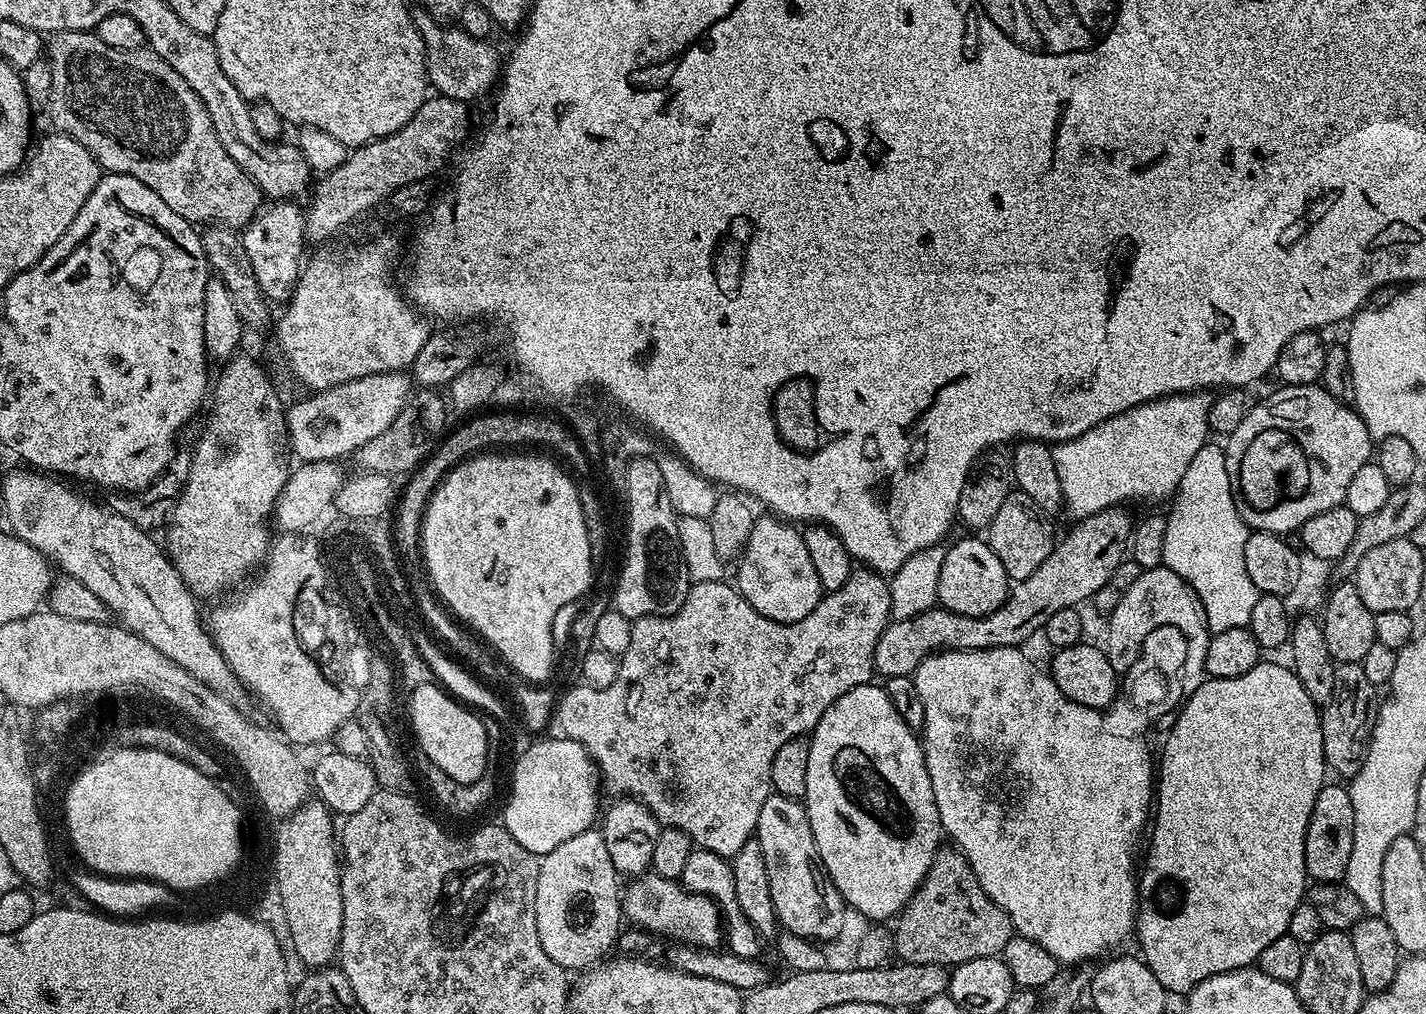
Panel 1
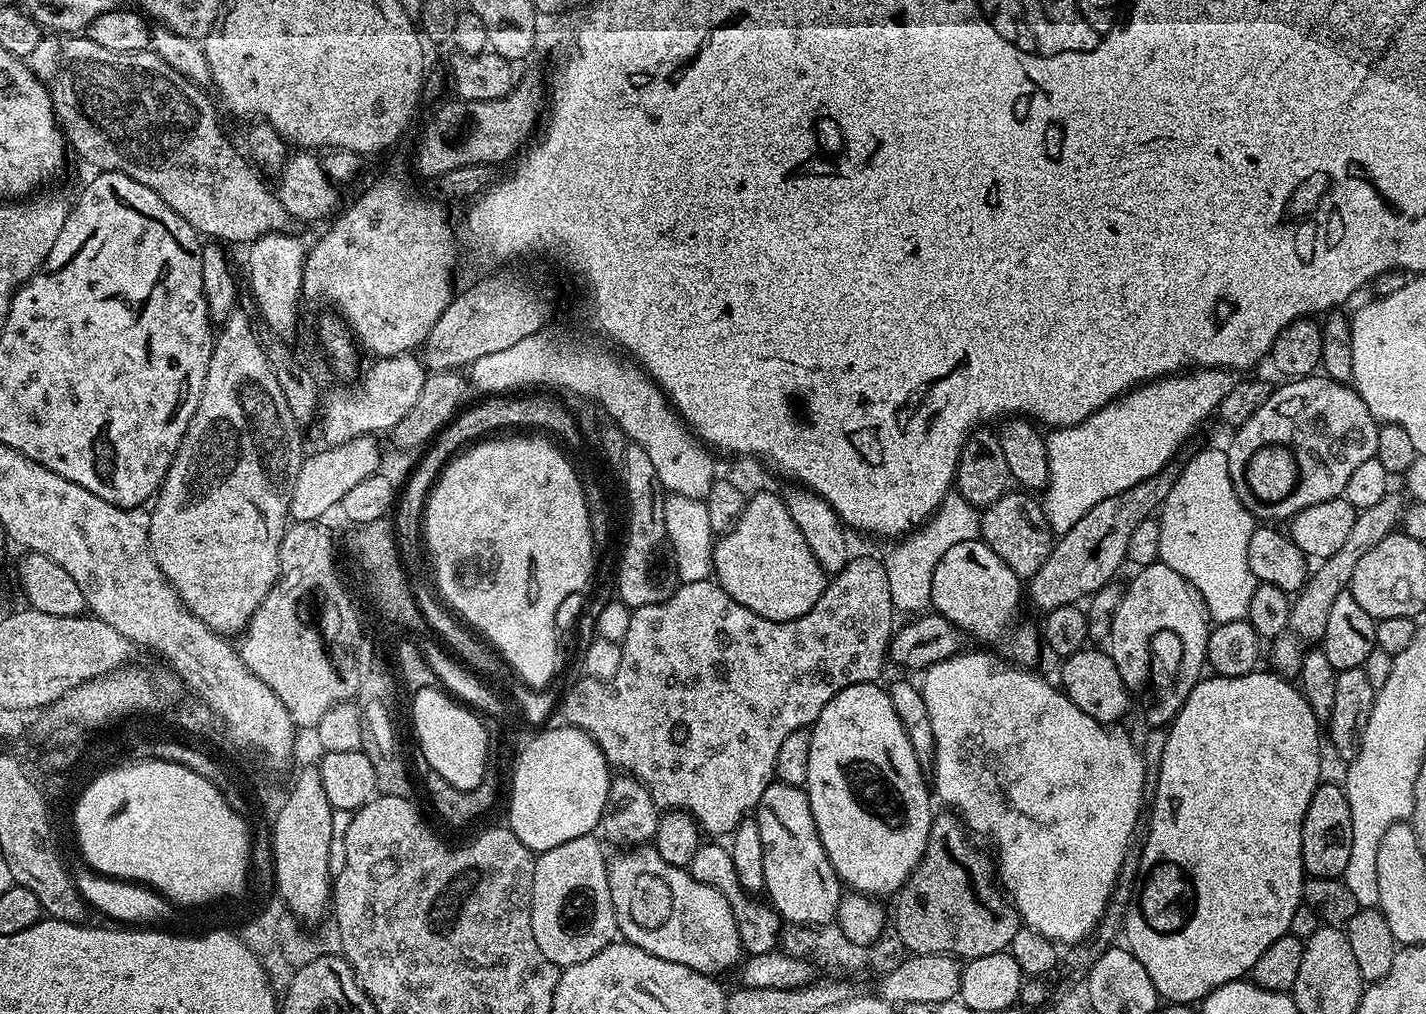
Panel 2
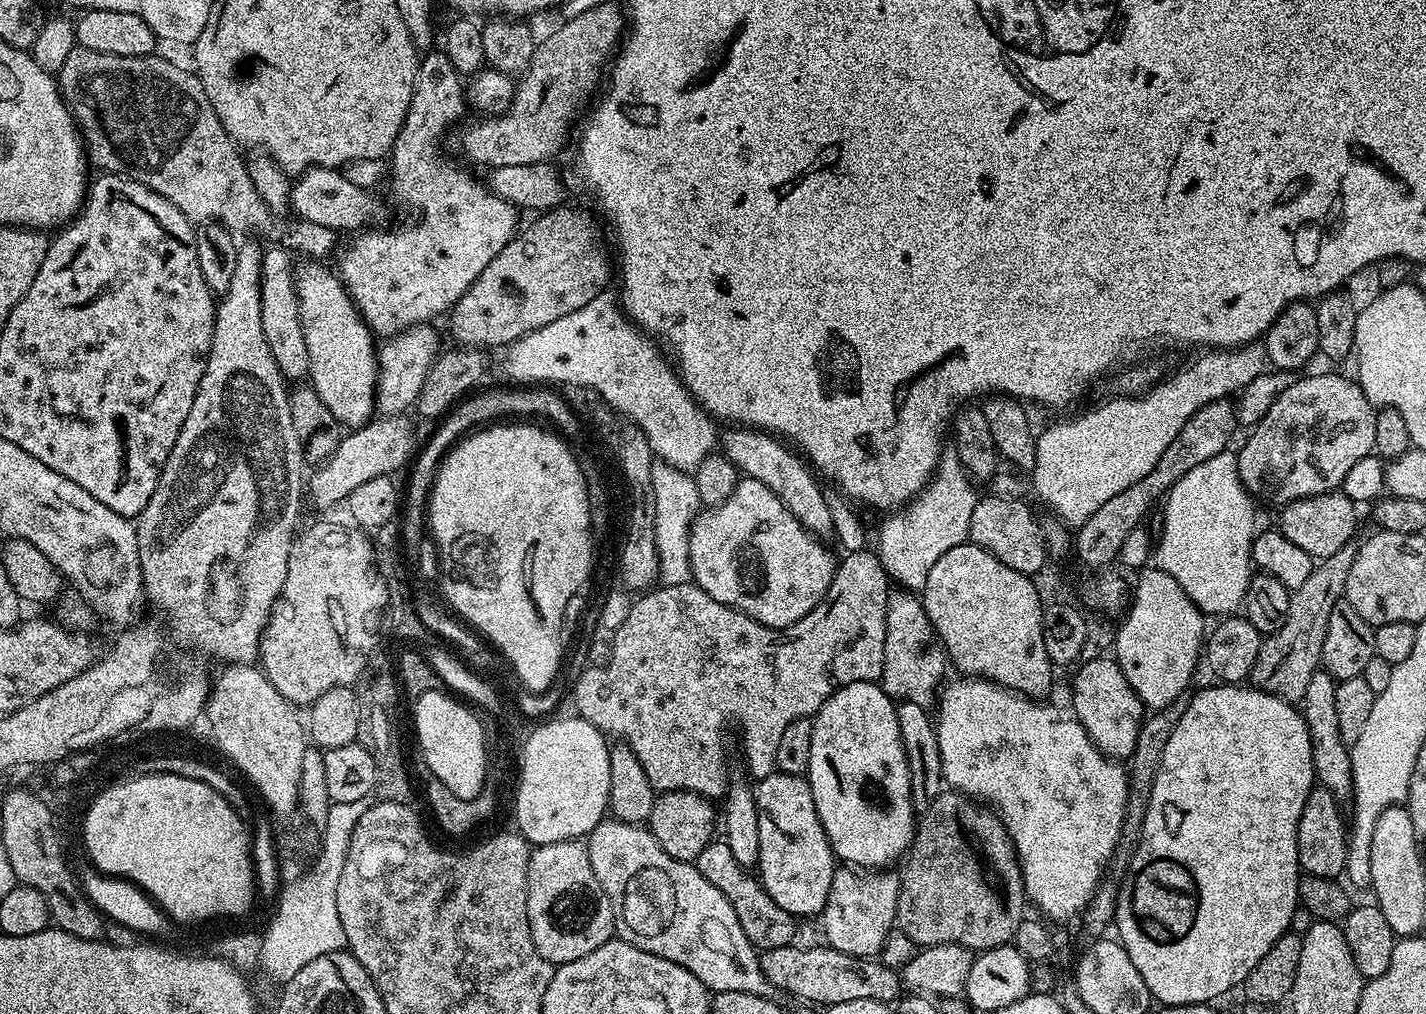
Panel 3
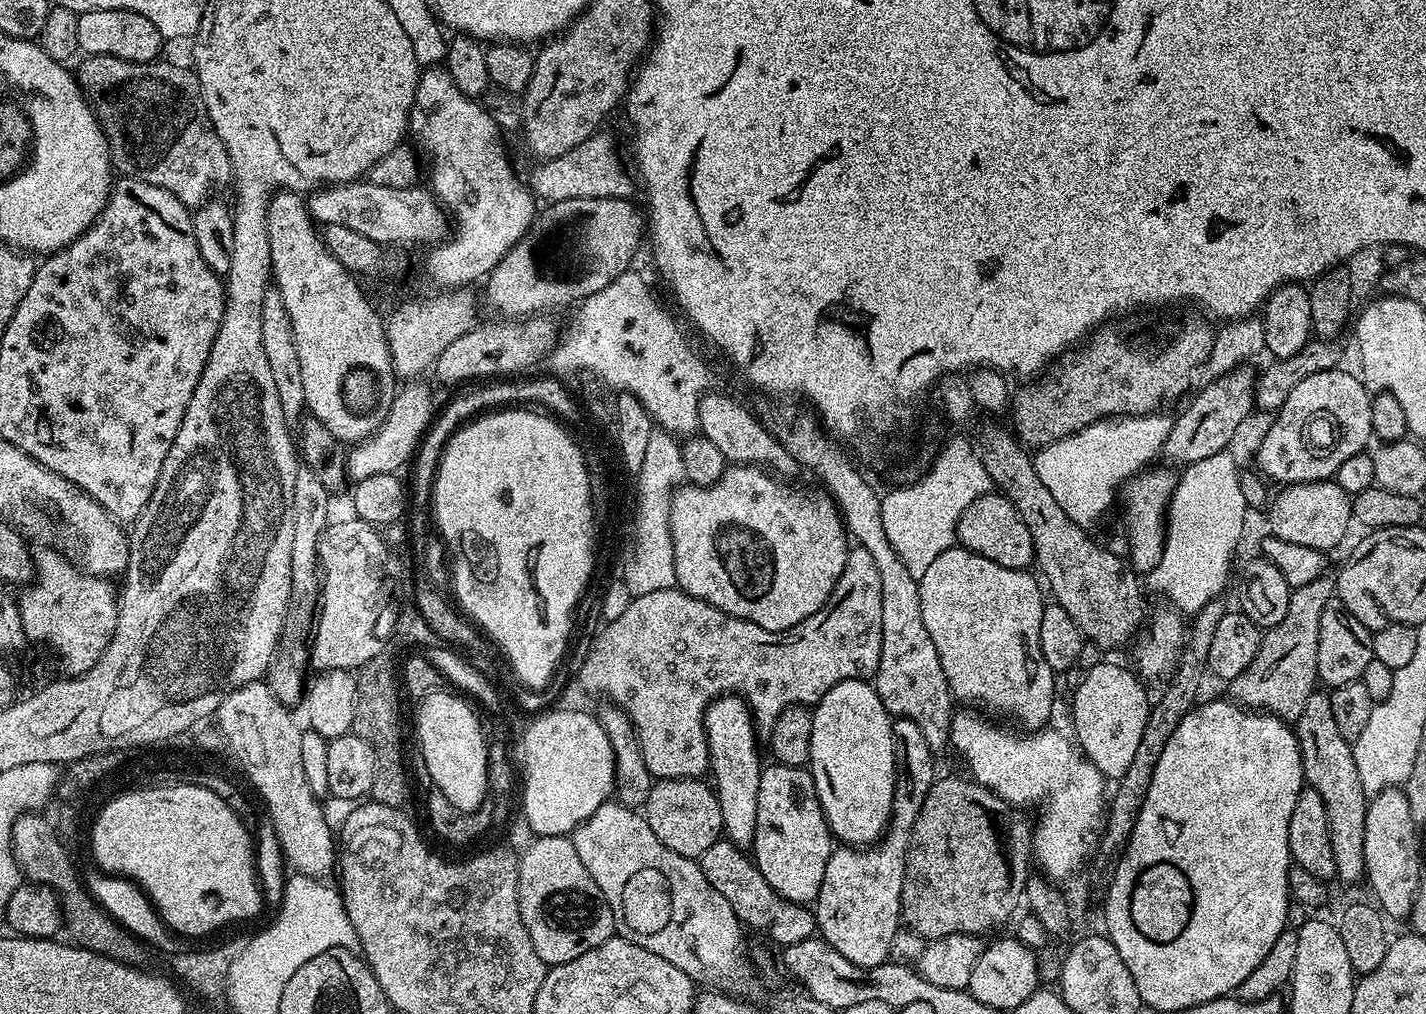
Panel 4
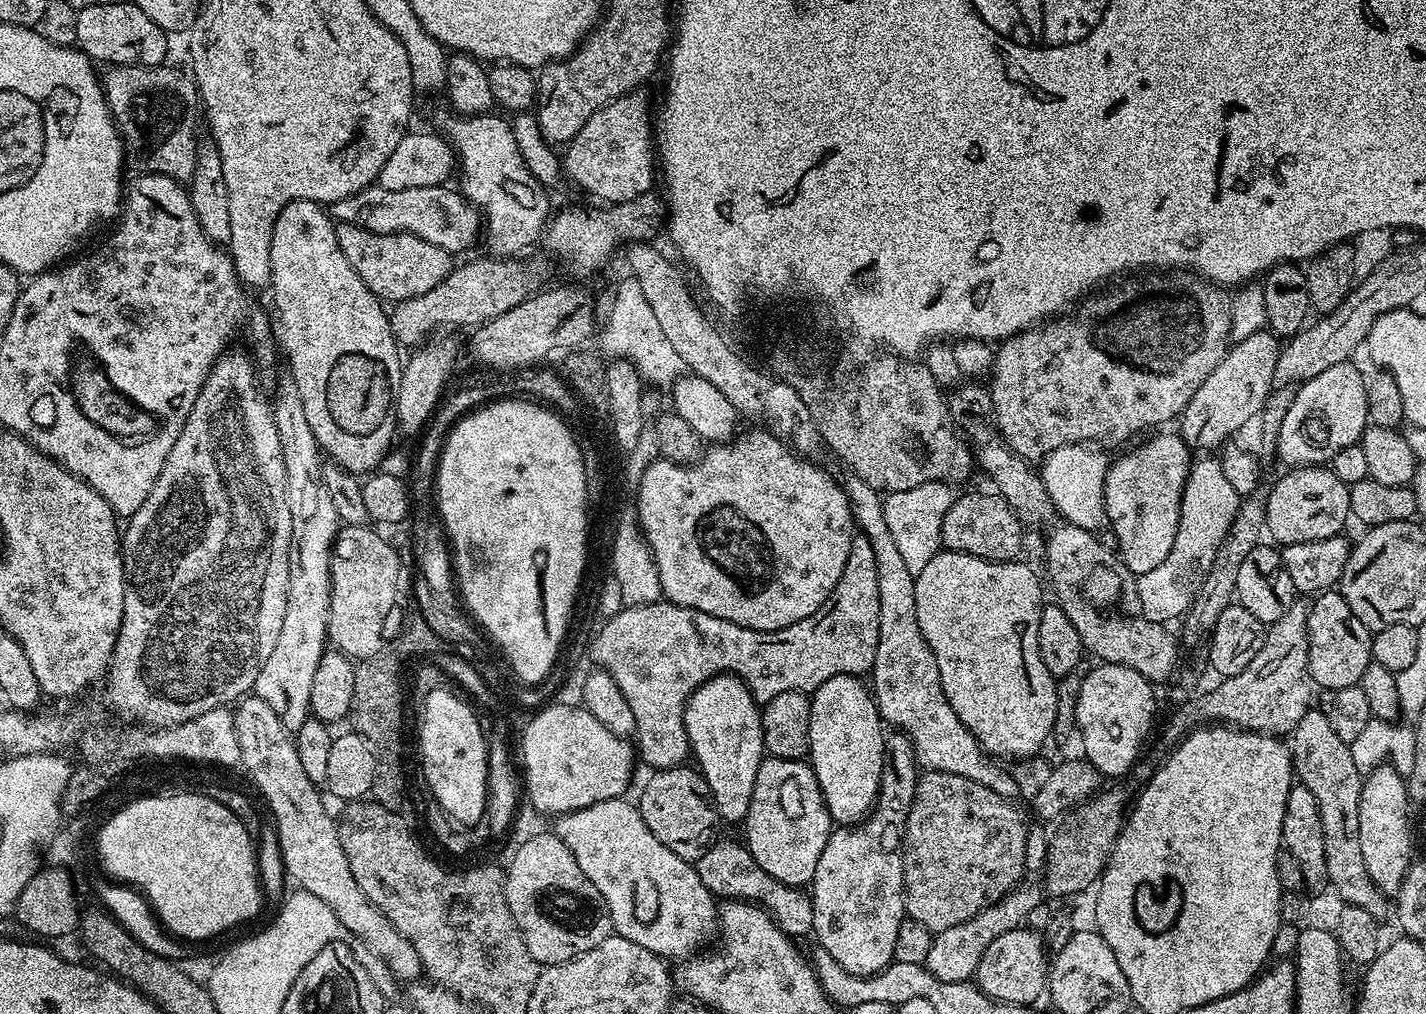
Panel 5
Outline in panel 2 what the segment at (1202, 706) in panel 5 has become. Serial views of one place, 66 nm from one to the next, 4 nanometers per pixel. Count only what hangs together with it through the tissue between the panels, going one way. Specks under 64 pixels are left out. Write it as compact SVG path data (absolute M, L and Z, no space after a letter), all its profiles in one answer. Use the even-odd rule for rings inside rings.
M1392 490L1382 498L1382 502L1359 509L1354 518L1354 527L1350 530L1345 544L1336 553L1330 554L1330 558L1319 561L1304 587L1295 593L1288 631L1277 636L1270 644L1273 664L1271 667L1279 675L1285 678L1299 677L1300 667L1304 664L1304 653L1309 651L1310 646L1319 645L1323 641L1326 622L1330 619L1330 609L1334 607L1334 598L1338 598L1338 594L1351 585L1354 566L1358 566L1358 558L1362 558L1366 550L1374 550L1374 546L1378 546L1382 538L1397 531L1400 517L1403 516L1406 507L1405 497L1401 496L1396 490Z

